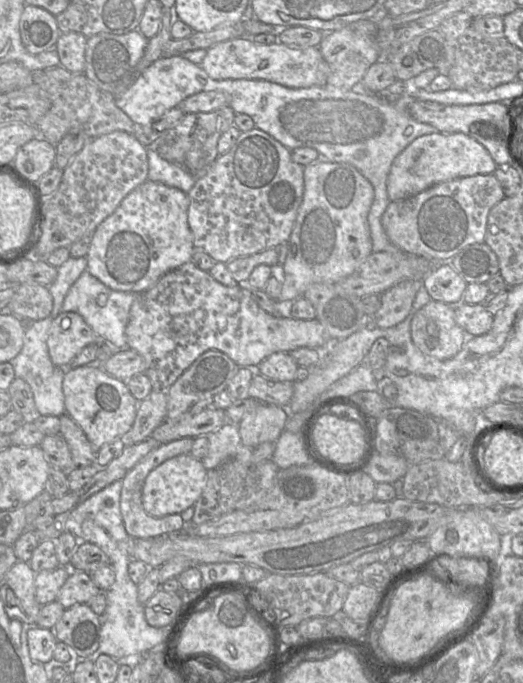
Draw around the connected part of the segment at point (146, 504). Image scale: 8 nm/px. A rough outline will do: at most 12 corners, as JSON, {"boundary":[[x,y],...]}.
{"boundary":[[189,453],[149,472],[142,505],[155,518],[193,506],[207,482]]}

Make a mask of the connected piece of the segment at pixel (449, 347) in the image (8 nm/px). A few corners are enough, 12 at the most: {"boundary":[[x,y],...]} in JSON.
{"boundary":[[433,300],[410,328],[425,356],[453,358],[468,338],[454,307]]}

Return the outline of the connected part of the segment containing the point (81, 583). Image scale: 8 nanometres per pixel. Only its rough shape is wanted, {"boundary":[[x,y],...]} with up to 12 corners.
{"boundary":[[71,571],[56,601],[68,609],[102,591],[87,572]]}

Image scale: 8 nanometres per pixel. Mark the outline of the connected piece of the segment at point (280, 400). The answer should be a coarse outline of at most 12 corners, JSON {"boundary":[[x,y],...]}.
{"boundary":[[253,377],[248,397],[288,407],[294,382]]}

